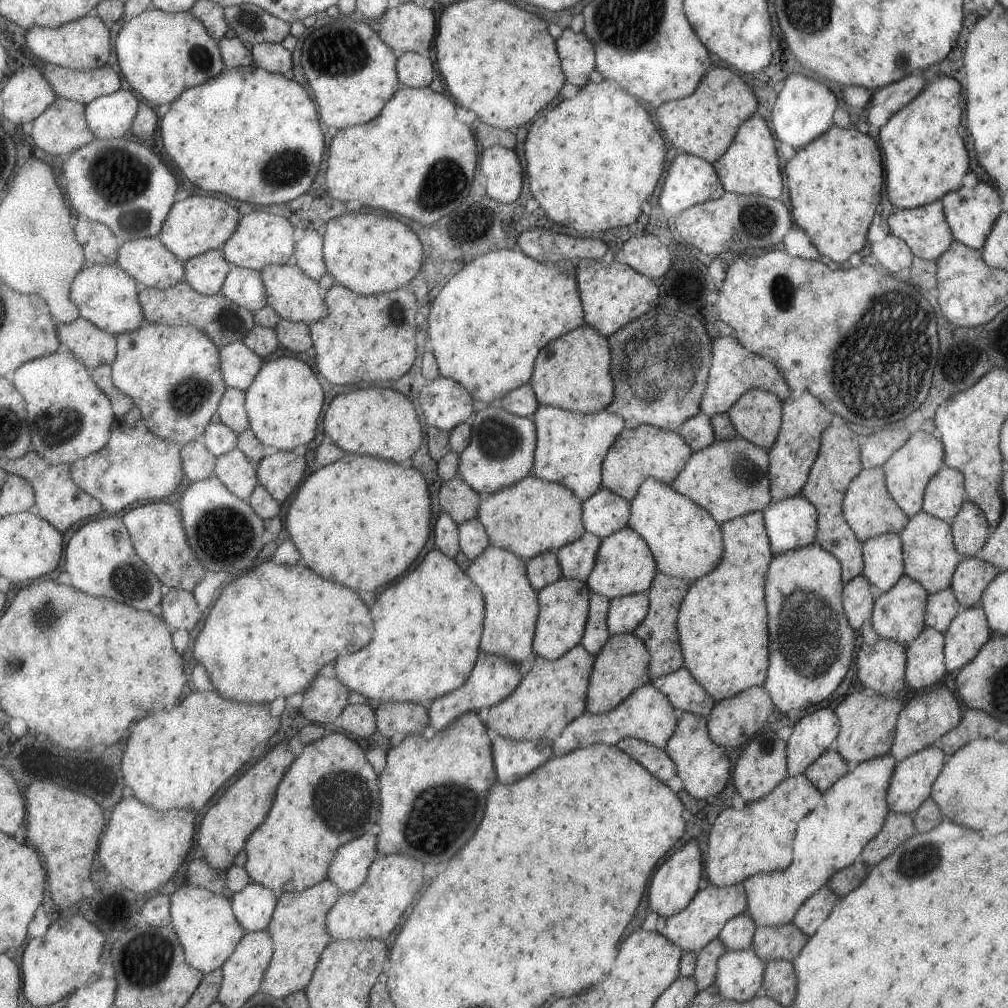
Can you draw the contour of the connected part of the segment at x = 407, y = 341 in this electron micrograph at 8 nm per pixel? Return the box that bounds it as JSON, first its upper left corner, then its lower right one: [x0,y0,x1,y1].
[310,283,420,385]

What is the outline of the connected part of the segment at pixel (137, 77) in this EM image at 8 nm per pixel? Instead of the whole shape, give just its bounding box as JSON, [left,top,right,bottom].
[117,9,227,106]

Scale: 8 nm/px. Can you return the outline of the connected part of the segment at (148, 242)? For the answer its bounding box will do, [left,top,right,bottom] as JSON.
[118,237,186,290]

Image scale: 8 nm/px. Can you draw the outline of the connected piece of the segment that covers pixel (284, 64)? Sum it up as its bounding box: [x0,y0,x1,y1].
[252,43,293,75]

